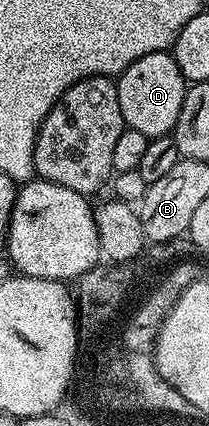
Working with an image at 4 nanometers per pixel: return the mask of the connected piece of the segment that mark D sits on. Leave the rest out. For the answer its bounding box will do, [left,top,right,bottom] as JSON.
[117,51,188,138]

